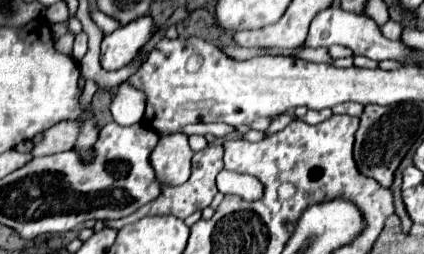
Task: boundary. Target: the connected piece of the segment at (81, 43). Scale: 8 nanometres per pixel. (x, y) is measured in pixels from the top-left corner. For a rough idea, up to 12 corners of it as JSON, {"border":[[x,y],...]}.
{"border":[[84,31],[74,37],[74,57],[76,61],[84,57],[88,49],[88,37]]}

